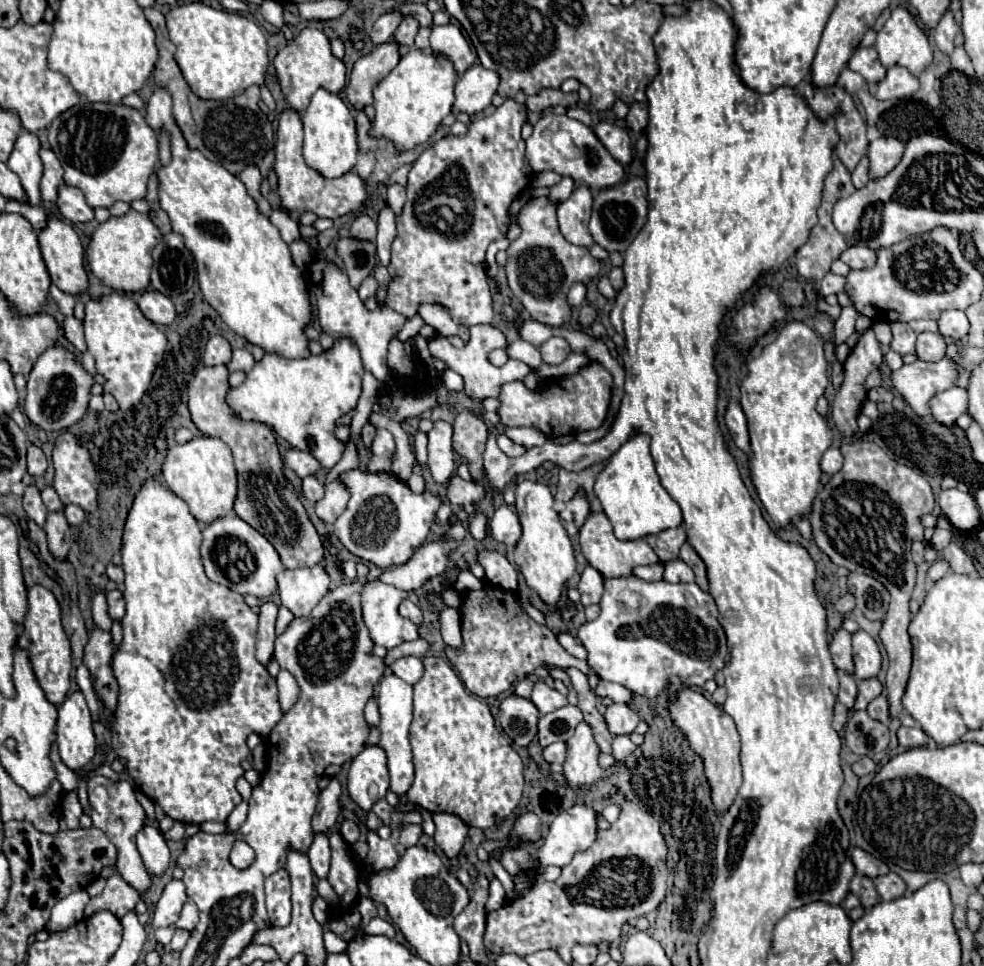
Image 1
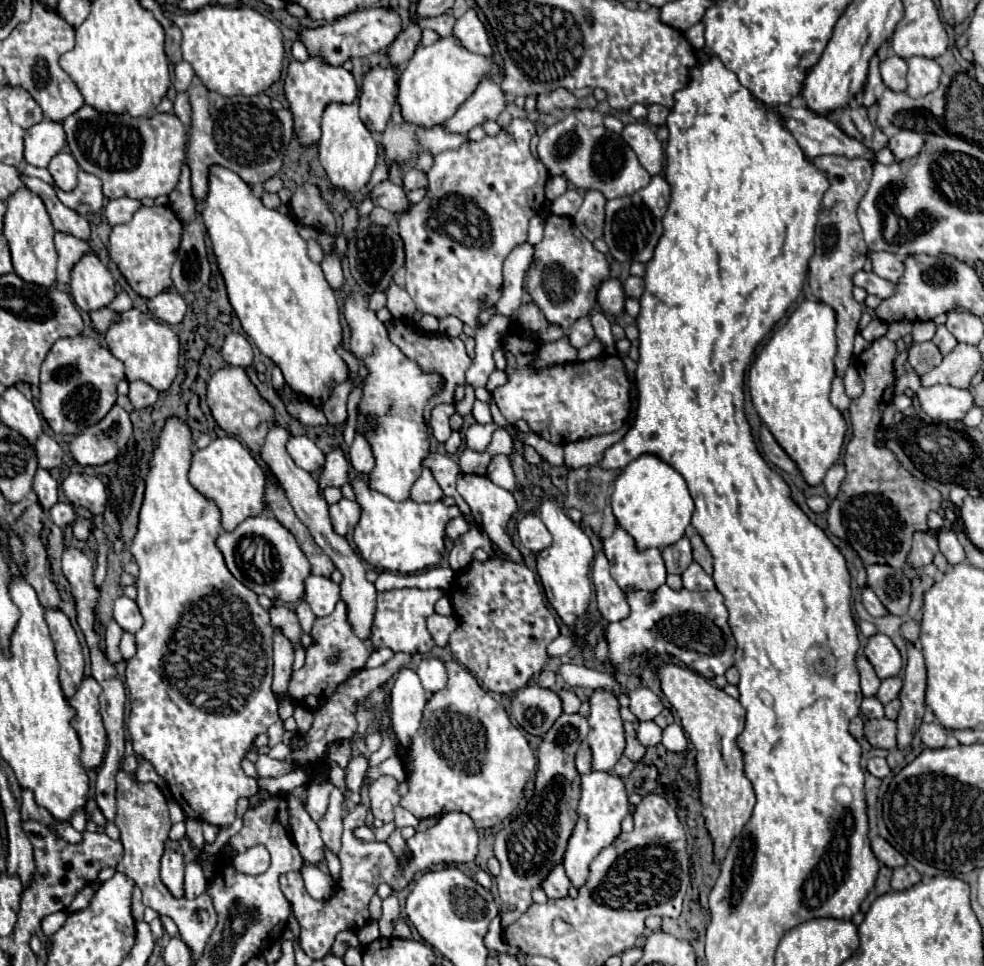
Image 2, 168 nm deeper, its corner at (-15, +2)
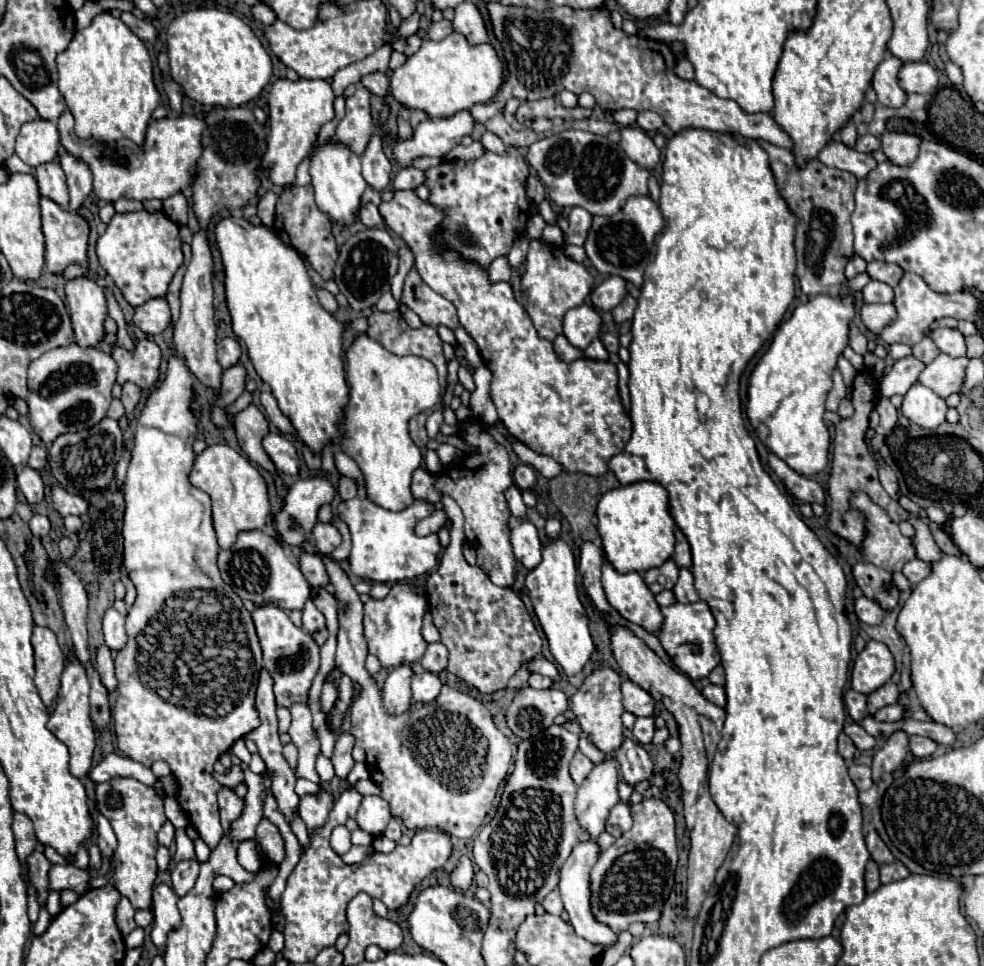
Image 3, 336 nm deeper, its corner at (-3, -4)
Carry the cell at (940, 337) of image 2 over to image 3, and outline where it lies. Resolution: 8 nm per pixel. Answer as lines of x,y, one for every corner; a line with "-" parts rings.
926,335
920,343
916,343
916,345
912,347
912,355
928,365
928,363
932,363
932,361
940,355
940,351
938,351
936,343
930,339
930,335

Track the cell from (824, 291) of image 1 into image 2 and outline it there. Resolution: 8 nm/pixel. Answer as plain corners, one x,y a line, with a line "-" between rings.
860,271
854,275
854,285
866,289
868,293
880,297
880,299
888,299
888,295
894,295
896,291
896,285
888,279
882,279
878,277
876,273
866,273
866,271

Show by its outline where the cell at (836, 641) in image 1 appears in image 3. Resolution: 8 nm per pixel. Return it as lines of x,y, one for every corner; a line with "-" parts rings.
848,689
844,693
844,705
846,705
850,717
856,723
860,721
860,717
866,717
868,715
868,711
866,711
866,695
862,695
862,693
854,691
854,689

